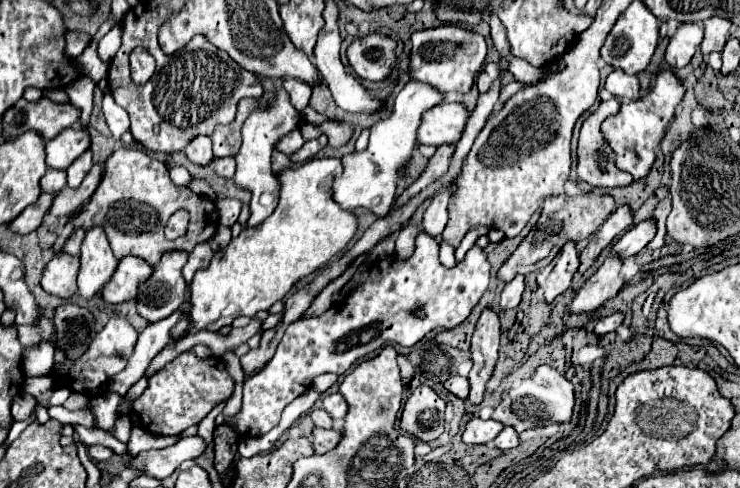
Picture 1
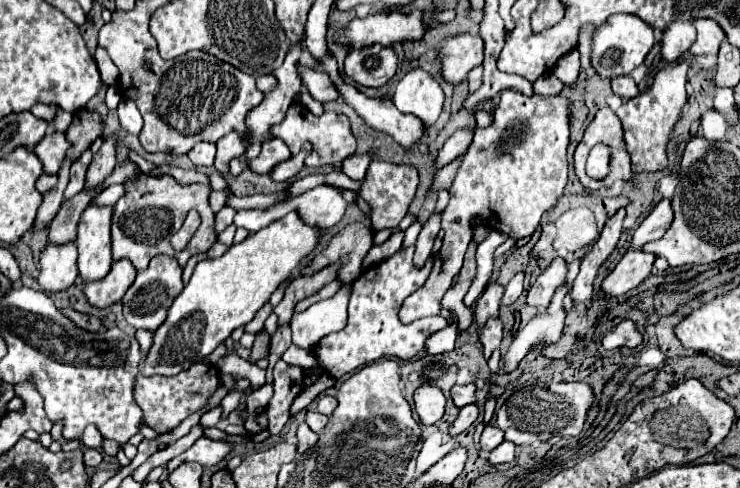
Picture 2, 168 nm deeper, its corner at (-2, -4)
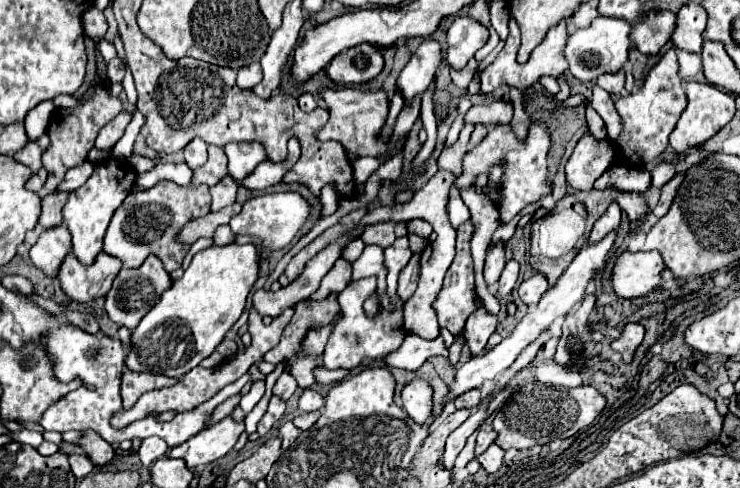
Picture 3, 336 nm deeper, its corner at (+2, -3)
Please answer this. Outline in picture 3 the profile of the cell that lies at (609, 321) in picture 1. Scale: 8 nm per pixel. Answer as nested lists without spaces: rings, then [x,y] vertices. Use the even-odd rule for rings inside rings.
[[[626,324],[622,336],[612,342],[612,350],[620,352],[626,364],[632,362],[636,348],[638,348],[638,346],[642,344],[642,340],[644,340],[644,332],[646,332],[646,330],[644,330],[642,324]]]

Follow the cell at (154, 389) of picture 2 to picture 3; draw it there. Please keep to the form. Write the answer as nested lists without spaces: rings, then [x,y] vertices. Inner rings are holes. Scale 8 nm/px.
[[[124,370],[122,374],[122,386],[120,386],[120,394],[122,394],[122,406],[128,410],[136,404],[136,400],[150,390],[156,390],[160,386],[170,386],[174,384],[174,378],[168,376],[158,376],[158,374],[140,374],[140,372],[132,372],[132,370]]]

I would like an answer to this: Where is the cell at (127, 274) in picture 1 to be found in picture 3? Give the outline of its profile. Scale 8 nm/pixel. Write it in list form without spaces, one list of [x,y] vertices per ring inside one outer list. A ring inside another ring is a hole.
[[[100,252],[90,266],[80,264],[74,254],[68,254],[58,272],[60,288],[76,302],[92,302],[108,292],[120,268],[122,262],[106,252]]]

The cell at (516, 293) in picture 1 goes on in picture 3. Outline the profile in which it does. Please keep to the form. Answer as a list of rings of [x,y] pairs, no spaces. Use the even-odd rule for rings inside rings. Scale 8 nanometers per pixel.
[[[508,260],[502,274],[500,274],[500,280],[498,280],[498,294],[500,296],[508,296],[514,288],[518,280],[518,262],[516,260]]]

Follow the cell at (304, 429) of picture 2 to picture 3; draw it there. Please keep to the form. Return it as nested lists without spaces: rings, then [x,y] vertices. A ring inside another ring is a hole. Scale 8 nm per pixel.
[[[284,422],[278,432],[280,432],[280,438],[282,438],[282,450],[286,450],[296,440],[296,436],[300,434],[300,430],[292,422]]]

